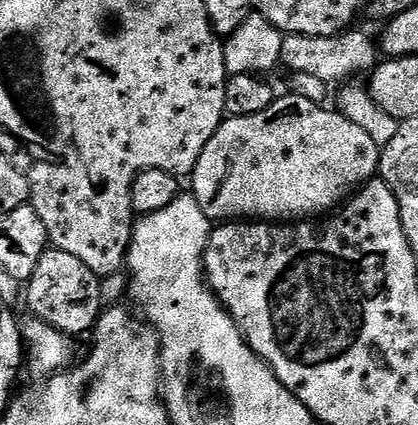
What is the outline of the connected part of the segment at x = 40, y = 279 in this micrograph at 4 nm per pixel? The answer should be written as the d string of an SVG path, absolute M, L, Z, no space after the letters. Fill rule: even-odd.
M47 247L44 251L44 255L40 255L40 261L36 263L36 271L32 271L29 281L25 282L24 285L24 305L26 305L30 310L28 310L29 316L40 319L44 323L48 323L48 327L52 327L56 331L65 333L67 337L71 339L78 339L81 333L89 334L93 330L95 322L98 321L99 317L102 315L104 304L101 299L101 280L86 264L80 259L76 259L73 255L68 255L68 251L60 251L59 249L53 247Z

